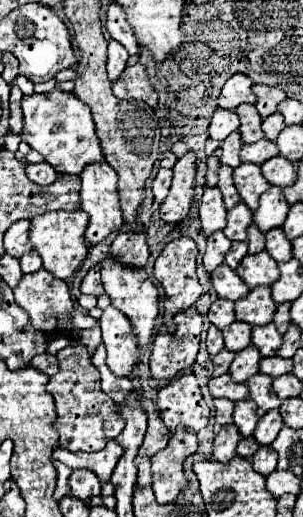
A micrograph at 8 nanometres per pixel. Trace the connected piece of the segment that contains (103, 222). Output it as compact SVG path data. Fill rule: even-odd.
M105 161L87 165L81 173L81 209L91 217L87 227L87 241L97 245L123 225L117 173Z

